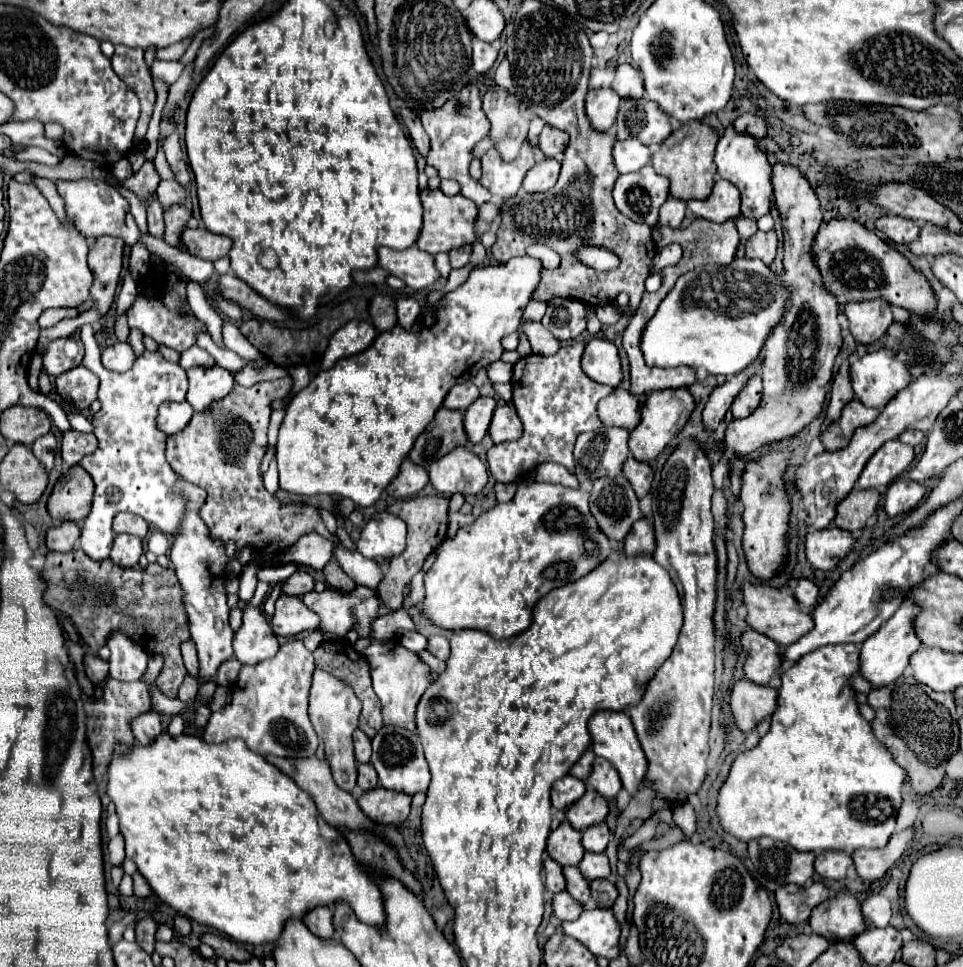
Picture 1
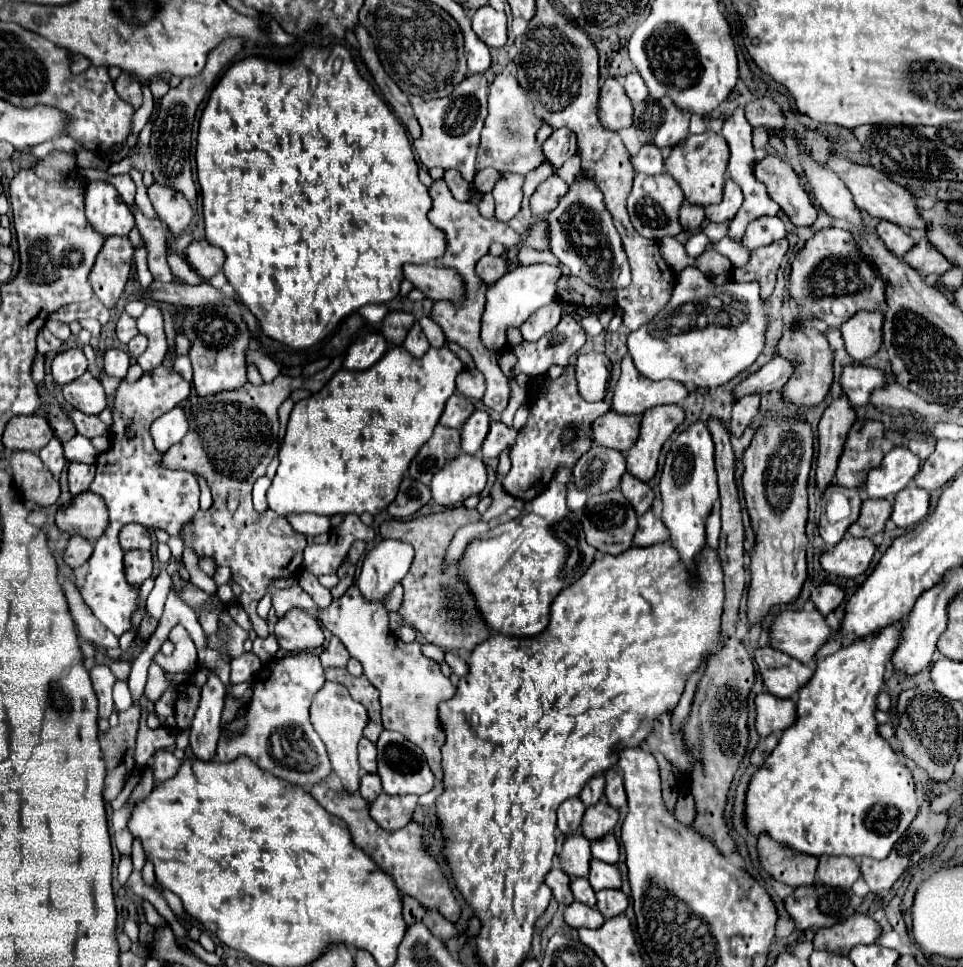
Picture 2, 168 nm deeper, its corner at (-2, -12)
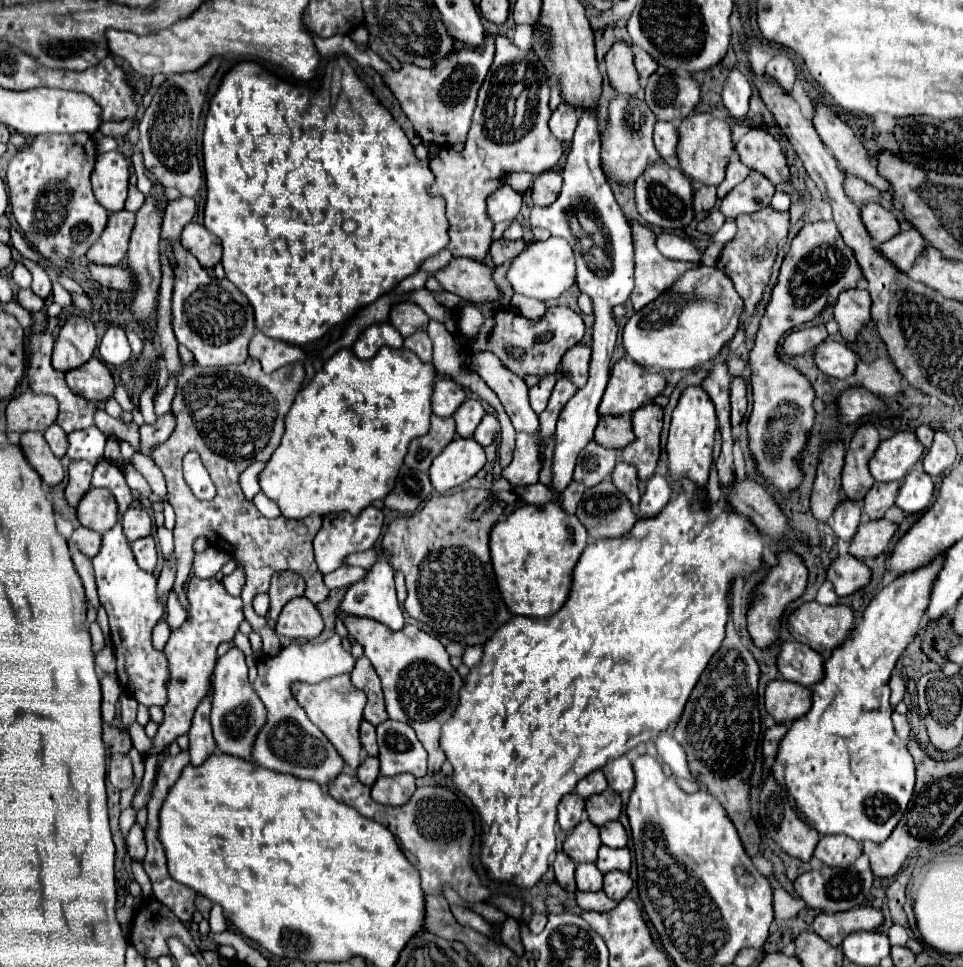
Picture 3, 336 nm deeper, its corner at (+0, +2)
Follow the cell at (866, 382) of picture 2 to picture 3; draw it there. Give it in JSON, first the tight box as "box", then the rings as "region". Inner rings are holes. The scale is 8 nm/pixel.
{"box":[815,342,859,378],"region":[[[821,342],[815,348],[817,368],[833,378],[849,378],[855,374],[859,356],[841,342]]]}

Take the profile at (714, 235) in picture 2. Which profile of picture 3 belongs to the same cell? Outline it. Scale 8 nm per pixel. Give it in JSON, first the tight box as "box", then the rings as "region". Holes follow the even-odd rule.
{"box":[719,172,775,220],"region":[[[751,172],[743,184],[735,186],[723,200],[719,210],[727,220],[735,220],[739,214],[757,212],[761,208],[767,208],[771,202],[771,196],[775,192],[775,186],[759,172]]]}

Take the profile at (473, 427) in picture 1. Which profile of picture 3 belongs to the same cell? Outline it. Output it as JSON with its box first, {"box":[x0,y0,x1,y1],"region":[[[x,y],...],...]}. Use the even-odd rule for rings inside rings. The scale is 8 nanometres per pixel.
{"box":[453,398,485,438],"region":[[[473,398],[465,400],[457,408],[457,412],[453,416],[455,418],[455,424],[457,424],[457,434],[461,438],[473,438],[473,432],[479,426],[483,414],[485,414],[485,410],[483,410],[483,406],[481,406],[479,400],[473,400]]]}

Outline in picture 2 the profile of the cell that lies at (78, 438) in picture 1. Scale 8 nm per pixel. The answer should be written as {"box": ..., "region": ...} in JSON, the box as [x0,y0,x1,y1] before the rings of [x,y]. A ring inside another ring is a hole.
{"box":[69,464,95,496],"region":[[[69,464],[69,490],[73,496],[87,492],[91,482],[95,478],[95,466],[93,464]]]}

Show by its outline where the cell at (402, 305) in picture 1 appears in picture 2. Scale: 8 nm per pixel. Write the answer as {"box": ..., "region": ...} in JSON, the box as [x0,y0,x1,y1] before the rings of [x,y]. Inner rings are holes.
{"box":[403,322,429,358],"region":[[[415,322],[413,330],[409,330],[403,346],[413,358],[421,358],[429,350],[429,342],[427,342],[427,338],[425,338],[425,334],[423,334],[423,330],[421,330],[421,326],[417,322]]]}

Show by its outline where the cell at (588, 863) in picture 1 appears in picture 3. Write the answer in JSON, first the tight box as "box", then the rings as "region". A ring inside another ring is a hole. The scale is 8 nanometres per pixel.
{"box":[597,846,631,874],"region":[[[601,846],[599,848],[599,858],[597,858],[597,868],[605,874],[605,872],[611,872],[611,870],[621,870],[621,872],[627,872],[631,868],[631,852],[629,848],[619,848],[619,850],[613,850],[613,848],[607,848],[607,846]]]}

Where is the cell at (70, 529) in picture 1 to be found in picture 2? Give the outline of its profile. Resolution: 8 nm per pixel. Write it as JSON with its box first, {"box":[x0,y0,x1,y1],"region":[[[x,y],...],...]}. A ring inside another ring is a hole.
{"box":[63,536,93,568],"region":[[[73,536],[69,540],[69,546],[65,550],[65,556],[63,560],[71,566],[71,568],[77,568],[77,566],[83,566],[93,554],[93,544],[81,536]]]}

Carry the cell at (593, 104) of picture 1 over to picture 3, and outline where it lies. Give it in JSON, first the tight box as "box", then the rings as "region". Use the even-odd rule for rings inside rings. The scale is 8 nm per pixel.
{"box":[605,42,639,96],"region":[[[625,42],[613,44],[613,48],[605,54],[605,66],[609,84],[615,92],[627,92],[627,96],[635,96],[635,92],[639,92],[639,76],[633,66],[633,54]]]}

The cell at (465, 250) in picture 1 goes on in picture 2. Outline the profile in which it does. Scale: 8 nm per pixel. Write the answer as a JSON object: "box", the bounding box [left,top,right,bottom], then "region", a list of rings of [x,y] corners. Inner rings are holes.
{"box":[477,254,509,286],"region":[[[487,254],[487,256],[481,258],[479,264],[477,264],[477,274],[479,274],[479,278],[485,280],[489,286],[491,286],[493,282],[497,282],[503,274],[507,274],[507,270],[509,270],[509,264],[507,264],[507,258],[505,258],[505,256],[495,258],[495,256]]]}

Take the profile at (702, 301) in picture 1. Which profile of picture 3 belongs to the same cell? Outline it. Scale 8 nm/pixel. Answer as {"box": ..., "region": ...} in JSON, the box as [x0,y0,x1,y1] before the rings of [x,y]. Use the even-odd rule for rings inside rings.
{"box":[623,264,743,370],"region":[[[701,264],[699,268],[687,270],[679,280],[675,280],[671,288],[667,288],[667,292],[663,292],[661,298],[641,308],[627,320],[623,328],[623,346],[627,356],[631,356],[637,364],[643,364],[647,368],[693,370],[713,360],[721,352],[721,348],[731,342],[731,338],[739,330],[741,312],[743,312],[743,298],[735,292],[735,286],[731,286],[731,280],[719,268],[709,268]]]}

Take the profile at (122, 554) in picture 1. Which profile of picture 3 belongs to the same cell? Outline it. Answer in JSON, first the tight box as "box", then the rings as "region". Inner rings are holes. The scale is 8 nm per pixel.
{"box":[131,536,157,572],"region":[[[153,536],[139,538],[139,540],[131,542],[131,550],[135,554],[135,560],[137,560],[139,568],[147,570],[147,572],[153,572],[153,568],[157,564],[157,550],[155,550]]]}

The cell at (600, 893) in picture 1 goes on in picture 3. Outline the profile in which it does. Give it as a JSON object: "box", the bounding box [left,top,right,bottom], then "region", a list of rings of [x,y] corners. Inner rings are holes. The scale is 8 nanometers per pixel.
{"box":[603,870,633,900],"region":[[[613,870],[613,872],[607,872],[605,874],[605,880],[603,880],[603,892],[613,898],[613,900],[623,900],[627,896],[627,892],[631,890],[633,886],[633,880],[625,874],[625,872],[619,872],[619,870]]]}

